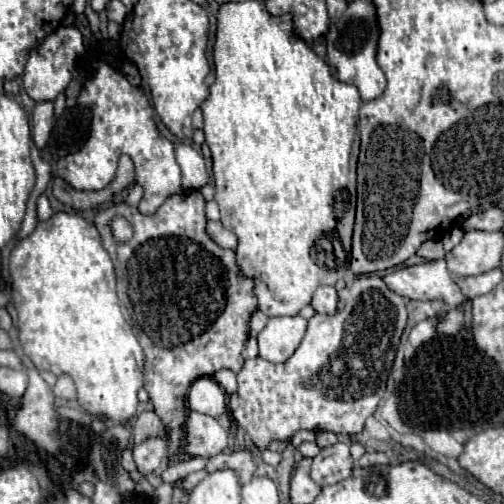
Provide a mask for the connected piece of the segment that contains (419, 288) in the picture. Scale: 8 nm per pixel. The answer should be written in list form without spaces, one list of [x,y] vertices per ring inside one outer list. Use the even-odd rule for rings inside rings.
[[[434,260],[418,266],[396,268],[392,274],[384,276],[388,288],[404,298],[412,300],[444,300],[450,306],[458,306],[464,302],[464,294],[460,292],[454,278],[446,268],[446,260]]]

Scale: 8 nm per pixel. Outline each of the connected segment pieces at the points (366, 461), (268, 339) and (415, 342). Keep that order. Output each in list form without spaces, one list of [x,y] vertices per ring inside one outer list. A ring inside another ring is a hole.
[[[366,452],[360,460],[358,460],[358,464],[362,466],[362,468],[368,468],[368,466],[376,466],[376,464],[390,464],[392,460],[388,458],[388,454],[384,454],[384,452]]]
[[[276,316],[270,318],[266,328],[258,334],[260,356],[268,362],[286,362],[300,346],[306,332],[306,320],[296,316]]]
[[[428,318],[428,320],[424,320],[424,322],[420,322],[420,324],[416,324],[416,326],[412,328],[412,332],[410,332],[410,344],[418,348],[420,344],[428,342],[428,340],[430,340],[430,338],[434,338],[434,336],[436,336],[434,320],[432,320],[432,318]]]

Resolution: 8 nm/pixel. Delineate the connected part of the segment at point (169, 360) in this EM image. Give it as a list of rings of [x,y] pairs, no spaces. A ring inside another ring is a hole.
[[[198,190],[188,195],[174,194],[154,213],[142,216],[128,204],[114,204],[96,214],[94,226],[100,230],[100,240],[104,250],[110,254],[116,276],[118,276],[118,298],[124,308],[126,320],[132,326],[144,356],[144,390],[150,394],[154,412],[160,416],[164,430],[168,434],[168,464],[182,462],[180,454],[184,450],[184,424],[188,420],[186,394],[190,384],[200,376],[212,376],[214,372],[228,368],[240,372],[244,358],[242,350],[248,340],[250,316],[258,310],[258,298],[254,294],[254,280],[240,274],[236,264],[236,252],[224,250],[212,242],[206,234],[206,201]],[[122,214],[134,226],[134,238],[126,244],[116,244],[110,234],[112,216]]]

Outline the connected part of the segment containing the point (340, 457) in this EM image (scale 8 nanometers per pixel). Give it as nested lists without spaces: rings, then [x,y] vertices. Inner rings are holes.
[[[336,442],[334,446],[322,448],[320,454],[312,458],[310,478],[318,486],[328,486],[348,478],[352,474],[352,468],[354,468],[354,460],[348,452],[348,444]]]

